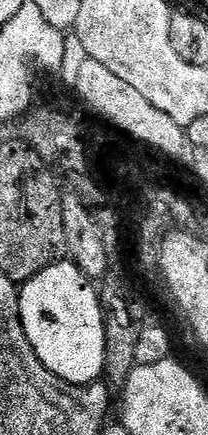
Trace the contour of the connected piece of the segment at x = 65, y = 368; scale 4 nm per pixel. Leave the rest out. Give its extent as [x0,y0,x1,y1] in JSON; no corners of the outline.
[20,262,106,384]

